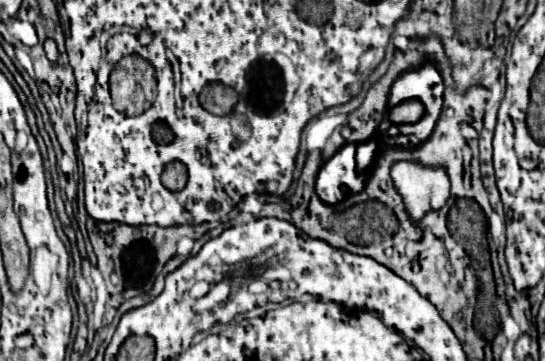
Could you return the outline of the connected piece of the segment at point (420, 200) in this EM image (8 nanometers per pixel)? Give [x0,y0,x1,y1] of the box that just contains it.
[392,162,450,220]

